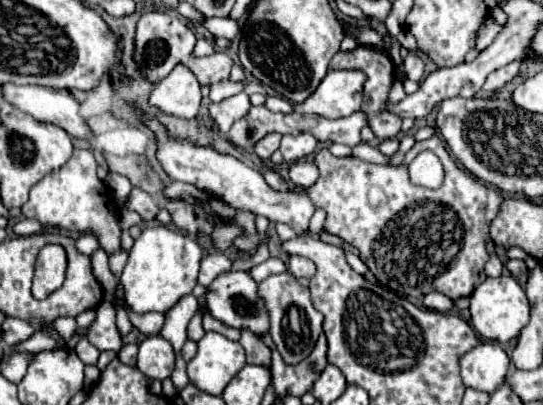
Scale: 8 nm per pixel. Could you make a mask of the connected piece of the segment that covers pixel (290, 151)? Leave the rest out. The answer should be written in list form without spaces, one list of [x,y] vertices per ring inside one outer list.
[[[298,133],[298,135],[284,135],[280,151],[284,155],[284,161],[294,163],[300,161],[316,151],[318,141],[310,133]]]

